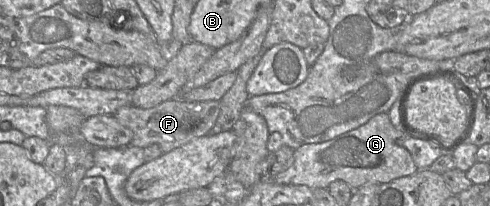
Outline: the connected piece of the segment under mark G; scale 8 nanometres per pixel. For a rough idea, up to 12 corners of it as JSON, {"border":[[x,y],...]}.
{"border":[[387,113],[294,149],[272,180],[353,190],[418,171]]}

